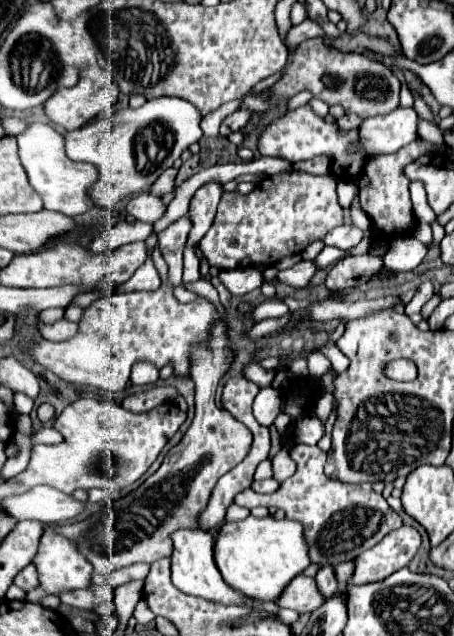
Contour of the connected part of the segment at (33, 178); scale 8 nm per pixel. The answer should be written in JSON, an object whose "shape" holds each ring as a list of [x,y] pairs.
{"shape":[[[32,123],[16,139],[18,139],[20,161],[28,173],[30,185],[42,197],[44,209],[74,217],[74,215],[86,213],[92,207],[90,191],[94,187],[94,181],[98,181],[100,177],[98,169],[92,163],[70,161],[68,155],[64,153],[64,137],[60,133],[56,133],[50,125]]]}

